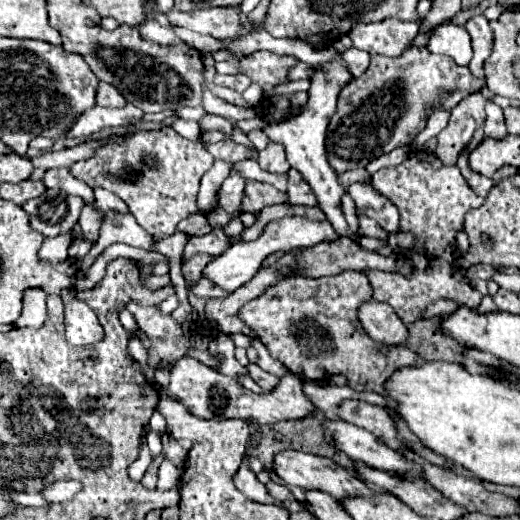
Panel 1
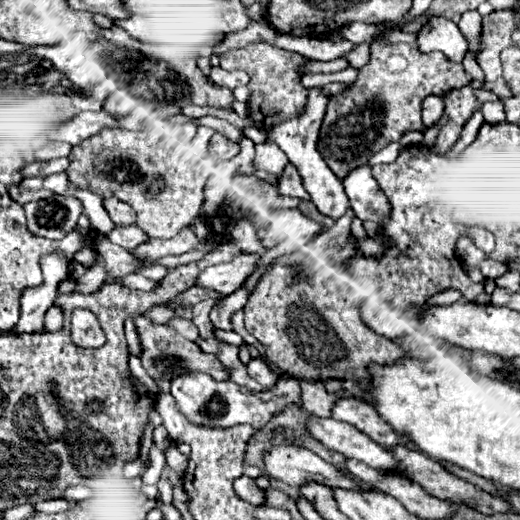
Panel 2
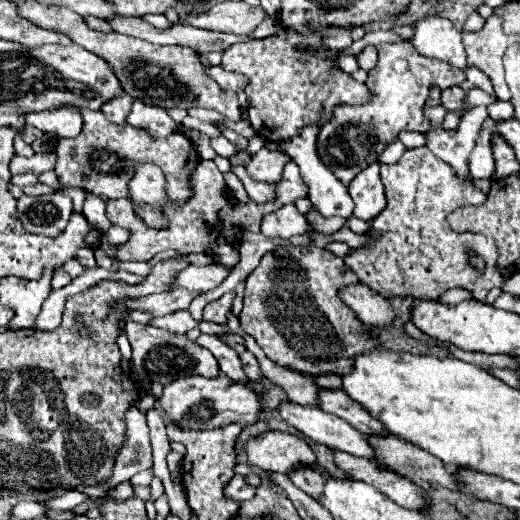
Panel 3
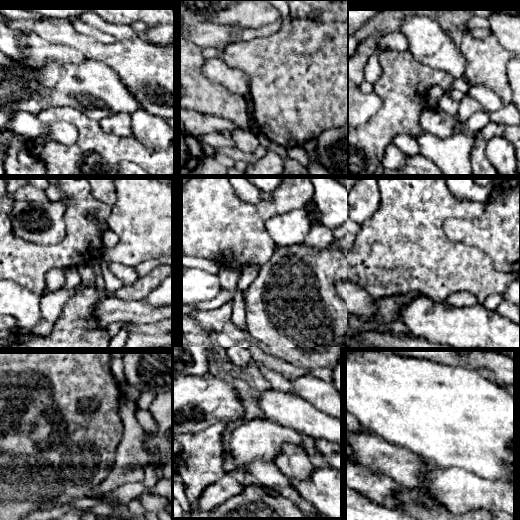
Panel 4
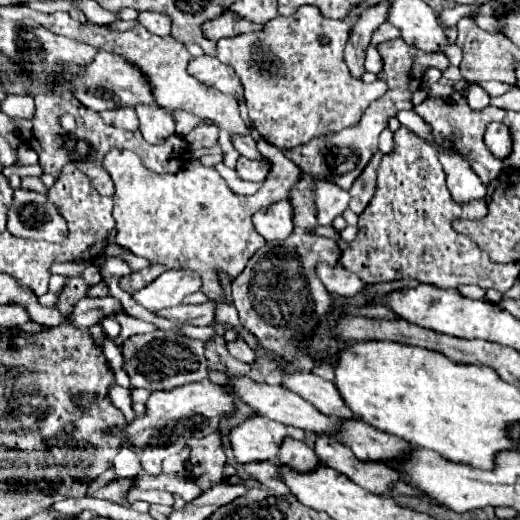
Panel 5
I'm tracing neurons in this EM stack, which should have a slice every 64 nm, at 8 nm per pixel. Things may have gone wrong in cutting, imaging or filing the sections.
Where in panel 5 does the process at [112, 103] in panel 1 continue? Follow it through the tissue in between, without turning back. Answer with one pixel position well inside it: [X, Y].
[126, 119]

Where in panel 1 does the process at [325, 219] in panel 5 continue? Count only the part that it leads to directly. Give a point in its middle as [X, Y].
[303, 138]

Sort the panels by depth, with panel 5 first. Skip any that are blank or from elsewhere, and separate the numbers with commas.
5, 4, 3, 2, 1

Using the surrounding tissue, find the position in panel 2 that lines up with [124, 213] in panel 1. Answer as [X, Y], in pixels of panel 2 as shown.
[128, 216]

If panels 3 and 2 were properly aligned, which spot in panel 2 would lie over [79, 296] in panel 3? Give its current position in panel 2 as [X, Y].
[83, 299]

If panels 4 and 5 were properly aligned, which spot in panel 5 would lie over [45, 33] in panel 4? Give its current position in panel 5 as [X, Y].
[46, 23]

